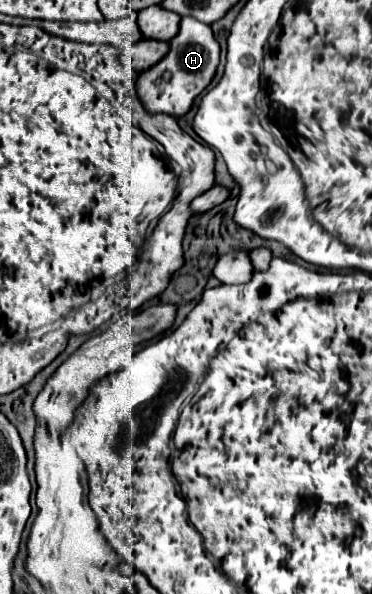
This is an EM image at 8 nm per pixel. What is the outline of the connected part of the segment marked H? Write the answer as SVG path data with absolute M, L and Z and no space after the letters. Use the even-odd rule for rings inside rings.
M192 16L182 18L180 32L170 40L170 52L150 70L144 70L138 78L138 96L148 112L164 112L172 116L184 116L194 100L212 82L220 64L220 46L212 34L212 28Z

